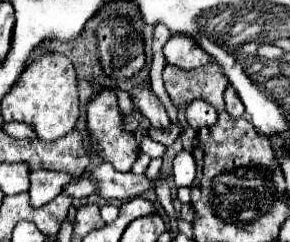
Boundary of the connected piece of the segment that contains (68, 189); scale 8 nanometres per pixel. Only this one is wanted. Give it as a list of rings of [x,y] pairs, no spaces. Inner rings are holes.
[[[77,177],[65,185],[63,193],[73,199],[85,199],[87,195],[97,193],[97,183],[93,183],[93,179],[89,179],[89,177]]]

